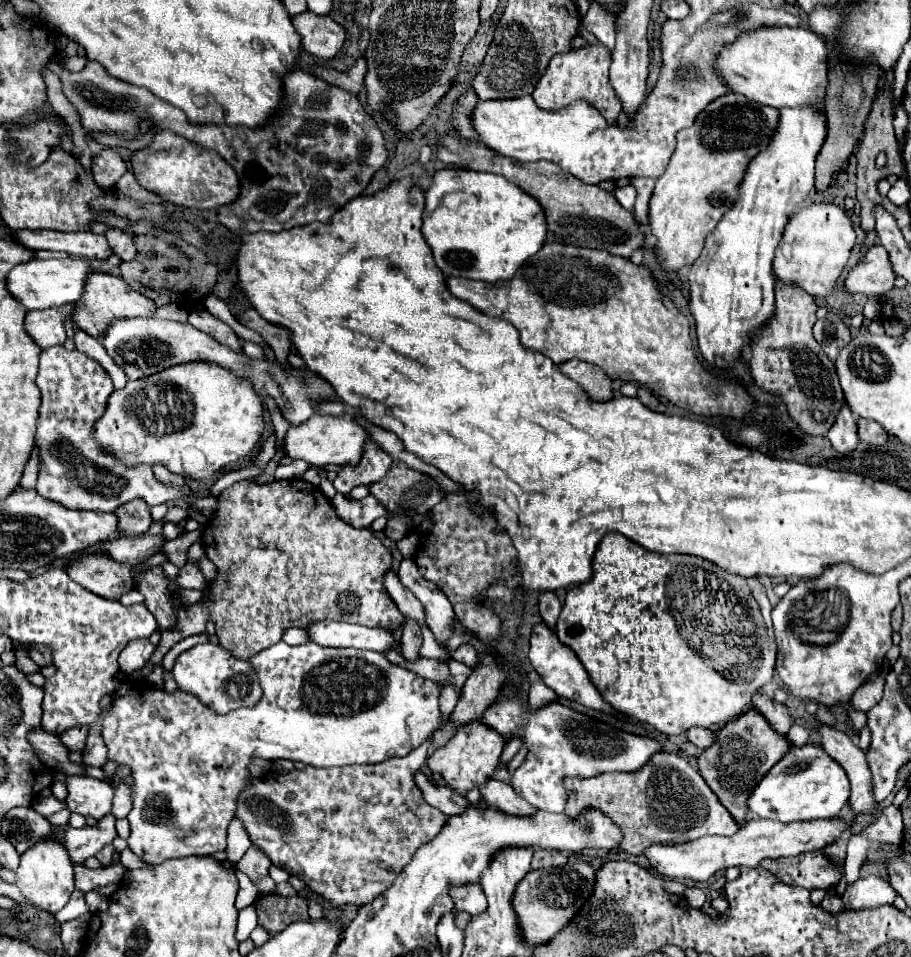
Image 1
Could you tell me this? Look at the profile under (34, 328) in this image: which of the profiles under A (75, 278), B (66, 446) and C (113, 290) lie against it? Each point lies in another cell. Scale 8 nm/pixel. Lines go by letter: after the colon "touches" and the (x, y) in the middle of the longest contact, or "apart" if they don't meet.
A: touches (49, 307)
B: touches (51, 346)
C: touches (72, 311)

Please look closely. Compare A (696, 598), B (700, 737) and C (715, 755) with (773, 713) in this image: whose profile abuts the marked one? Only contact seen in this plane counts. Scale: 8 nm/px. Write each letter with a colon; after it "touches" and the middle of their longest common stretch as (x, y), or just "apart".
A: touches (751, 699)
B: apart
C: touches (767, 721)

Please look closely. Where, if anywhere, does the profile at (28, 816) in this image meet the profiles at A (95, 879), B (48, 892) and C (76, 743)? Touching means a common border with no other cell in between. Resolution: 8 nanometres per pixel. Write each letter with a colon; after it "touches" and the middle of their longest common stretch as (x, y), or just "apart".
A: apart
B: touches (38, 843)
C: apart

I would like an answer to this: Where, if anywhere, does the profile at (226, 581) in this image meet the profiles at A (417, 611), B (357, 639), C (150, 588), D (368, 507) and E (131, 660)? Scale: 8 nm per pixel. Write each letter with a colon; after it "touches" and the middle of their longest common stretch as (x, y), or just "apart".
A: touches (391, 596)
B: touches (348, 622)
C: touches (175, 622)
D: touches (344, 520)
E: touches (149, 658)

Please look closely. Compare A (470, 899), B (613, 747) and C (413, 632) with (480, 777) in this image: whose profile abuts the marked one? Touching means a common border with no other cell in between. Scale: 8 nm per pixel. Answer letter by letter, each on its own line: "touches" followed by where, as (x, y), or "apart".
A: apart
B: touches (493, 728)
C: apart

